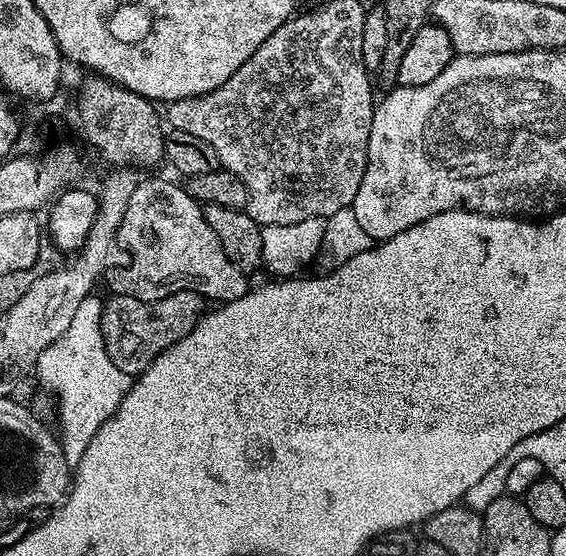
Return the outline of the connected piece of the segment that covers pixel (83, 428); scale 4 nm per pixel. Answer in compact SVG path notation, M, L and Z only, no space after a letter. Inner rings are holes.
M94 293L83 299L67 332L56 338L35 364L35 375L40 383L55 395L61 448L71 469L79 465L91 437L116 414L133 384L132 376L123 373L107 356L101 327L104 300L98 297Z

